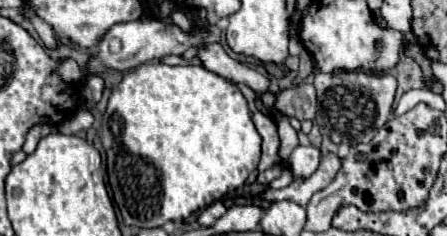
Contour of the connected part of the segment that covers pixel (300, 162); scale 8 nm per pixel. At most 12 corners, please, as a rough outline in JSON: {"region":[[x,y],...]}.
{"region":[[297,146],[291,156],[295,178],[307,178],[321,162],[315,146]]}

